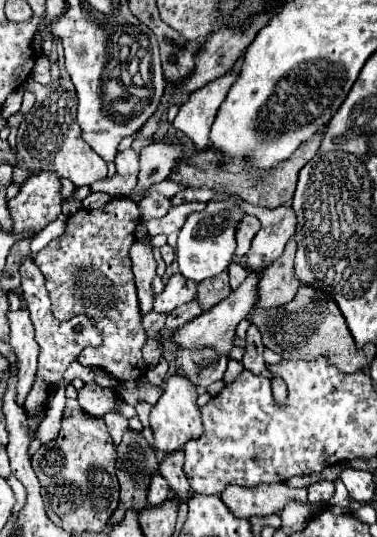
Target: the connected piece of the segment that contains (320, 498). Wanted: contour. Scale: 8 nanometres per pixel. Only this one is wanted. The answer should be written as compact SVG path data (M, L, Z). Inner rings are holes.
M323 480L309 486L309 502L311 504L327 504L333 496L333 484Z

